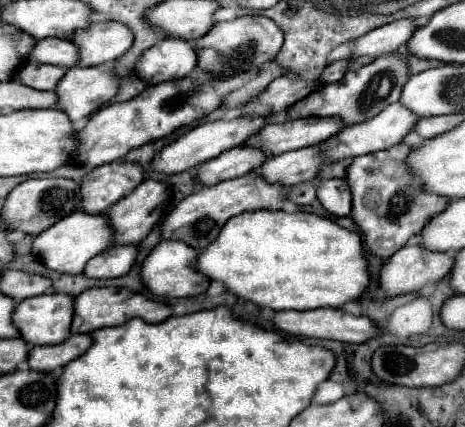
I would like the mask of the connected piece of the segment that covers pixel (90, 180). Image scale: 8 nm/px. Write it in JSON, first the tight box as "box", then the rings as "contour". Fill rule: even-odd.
{"box":[81,162,143,214],"contour":[[[113,162],[93,168],[81,180],[81,210],[87,214],[107,212],[117,200],[133,192],[141,180],[143,170],[133,164]]]}

